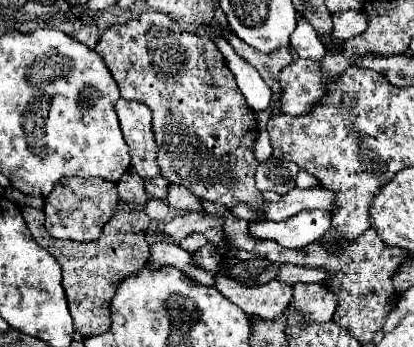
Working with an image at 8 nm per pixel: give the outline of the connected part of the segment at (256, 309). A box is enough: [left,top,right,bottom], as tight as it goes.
[215,275,291,319]

